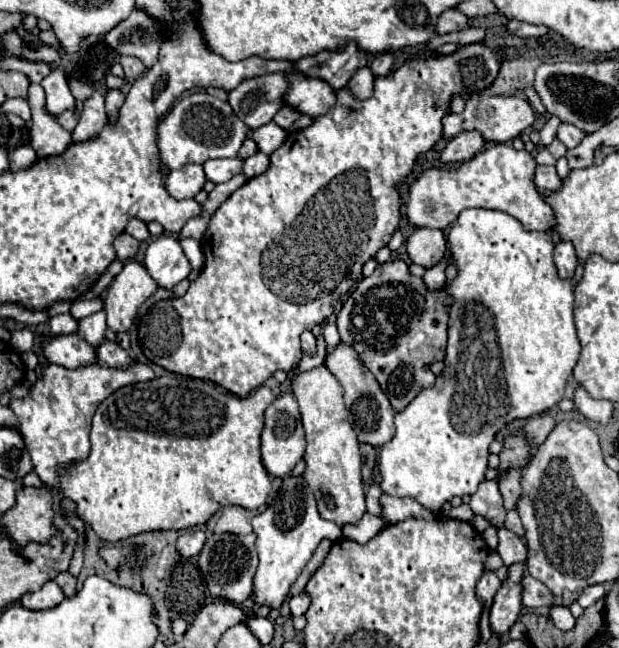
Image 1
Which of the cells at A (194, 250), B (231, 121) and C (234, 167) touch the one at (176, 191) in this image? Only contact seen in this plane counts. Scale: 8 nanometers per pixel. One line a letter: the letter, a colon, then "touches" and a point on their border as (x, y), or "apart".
A: apart
B: touches (185, 165)
C: touches (204, 172)

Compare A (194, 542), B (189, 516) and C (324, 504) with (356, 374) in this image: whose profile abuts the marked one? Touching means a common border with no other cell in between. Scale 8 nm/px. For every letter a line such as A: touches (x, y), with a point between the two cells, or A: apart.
A: apart
B: apart
C: touches (343, 401)

